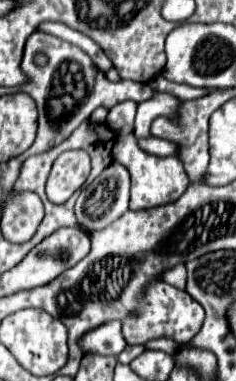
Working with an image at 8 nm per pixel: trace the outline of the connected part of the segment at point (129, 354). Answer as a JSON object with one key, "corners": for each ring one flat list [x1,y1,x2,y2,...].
{"corners":[[127,345,125,349,123,349,123,353,117,357,119,359,119,363,125,363,125,365,129,365,137,355,141,355,145,351,145,347,143,345]]}

